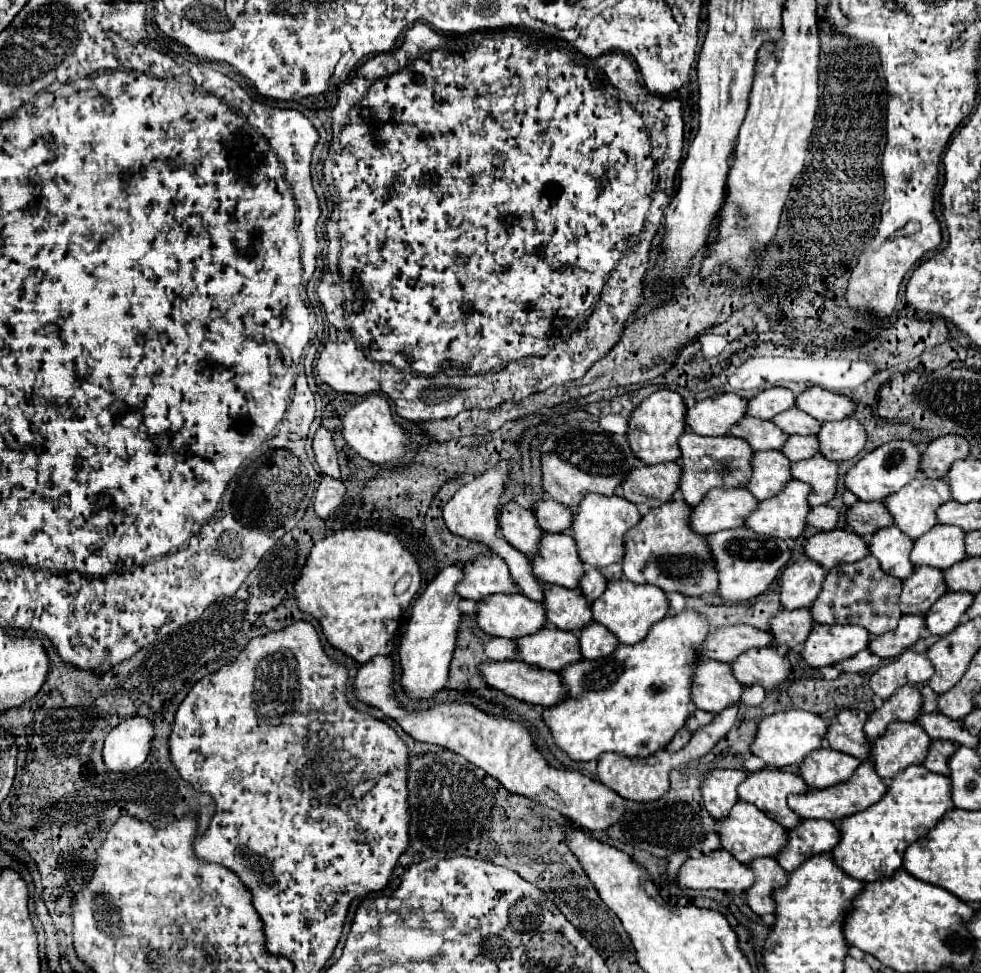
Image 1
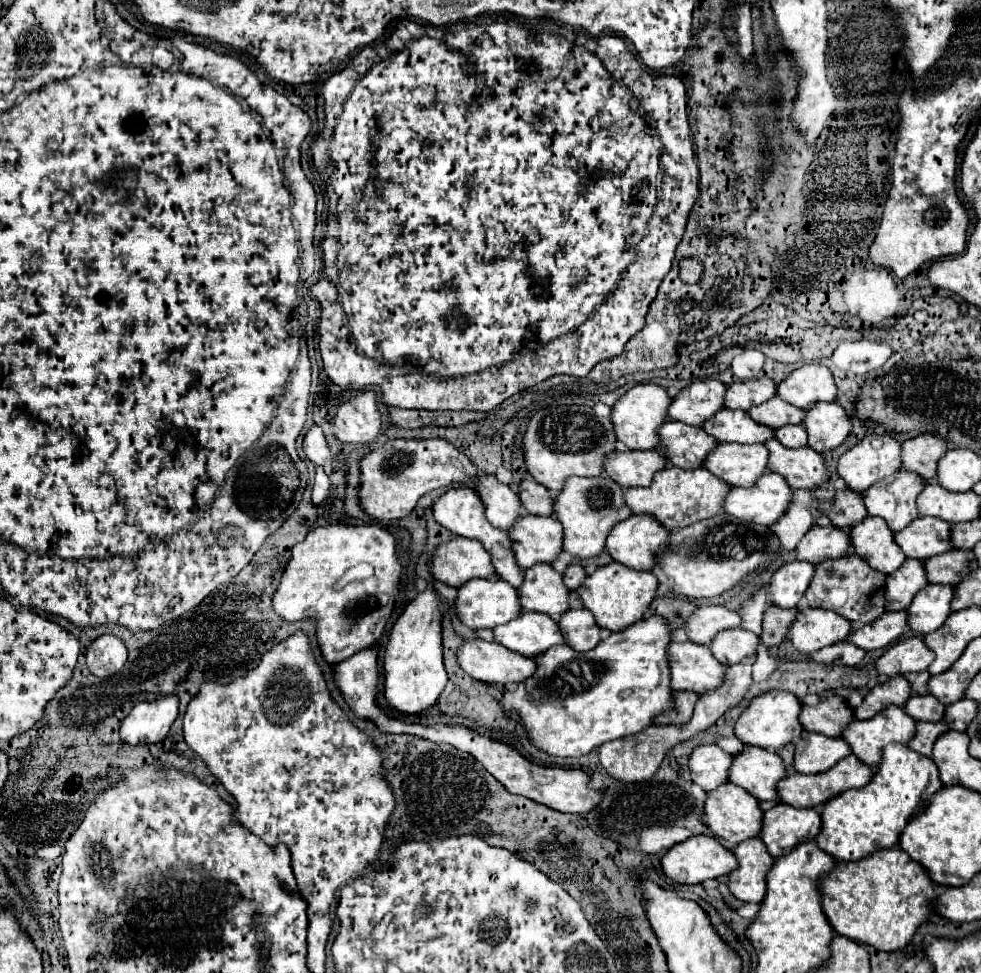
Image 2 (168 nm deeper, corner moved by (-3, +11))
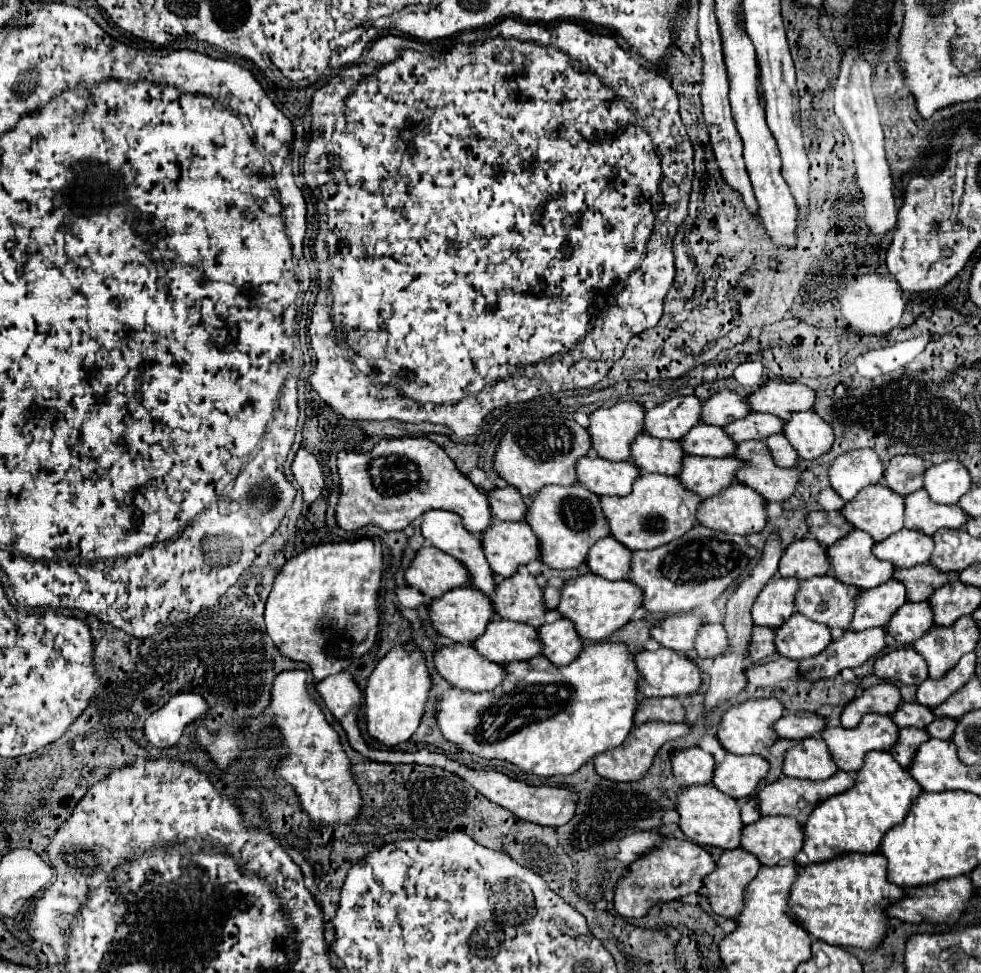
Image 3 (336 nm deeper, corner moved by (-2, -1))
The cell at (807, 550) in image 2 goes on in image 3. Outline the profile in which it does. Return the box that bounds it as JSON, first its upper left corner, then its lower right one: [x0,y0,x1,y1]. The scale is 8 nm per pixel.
[778,538,830,580]

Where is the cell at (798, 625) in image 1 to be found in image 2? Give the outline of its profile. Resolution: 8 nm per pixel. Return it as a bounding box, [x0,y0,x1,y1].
[761,606,797,646]

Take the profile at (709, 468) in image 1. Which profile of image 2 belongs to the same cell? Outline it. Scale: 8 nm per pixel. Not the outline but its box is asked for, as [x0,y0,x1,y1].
[659,420,717,470]

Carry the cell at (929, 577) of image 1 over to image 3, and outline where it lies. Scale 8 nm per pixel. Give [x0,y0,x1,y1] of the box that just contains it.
[852,580,904,630]

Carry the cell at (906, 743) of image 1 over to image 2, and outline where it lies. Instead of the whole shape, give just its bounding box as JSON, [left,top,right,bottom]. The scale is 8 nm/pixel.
[841,706,915,766]

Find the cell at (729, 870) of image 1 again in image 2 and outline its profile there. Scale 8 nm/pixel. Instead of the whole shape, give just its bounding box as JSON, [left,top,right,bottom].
[661,834,737,884]

